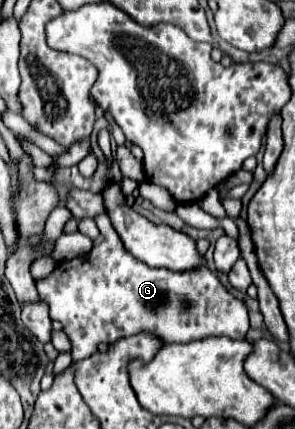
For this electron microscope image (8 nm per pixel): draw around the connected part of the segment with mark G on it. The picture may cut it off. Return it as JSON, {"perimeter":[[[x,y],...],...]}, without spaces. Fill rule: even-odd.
{"perimeter":[[[106,215],[96,217],[96,225],[102,233],[102,243],[94,245],[90,253],[58,263],[50,277],[36,283],[40,297],[50,305],[50,319],[60,321],[64,333],[72,343],[72,359],[86,359],[98,351],[100,343],[114,343],[120,337],[136,333],[154,333],[168,343],[188,343],[210,335],[226,335],[232,339],[244,339],[248,331],[248,307],[242,299],[234,297],[220,279],[208,269],[194,271],[170,271],[166,268],[148,267],[126,251],[122,239],[114,231]]]}

